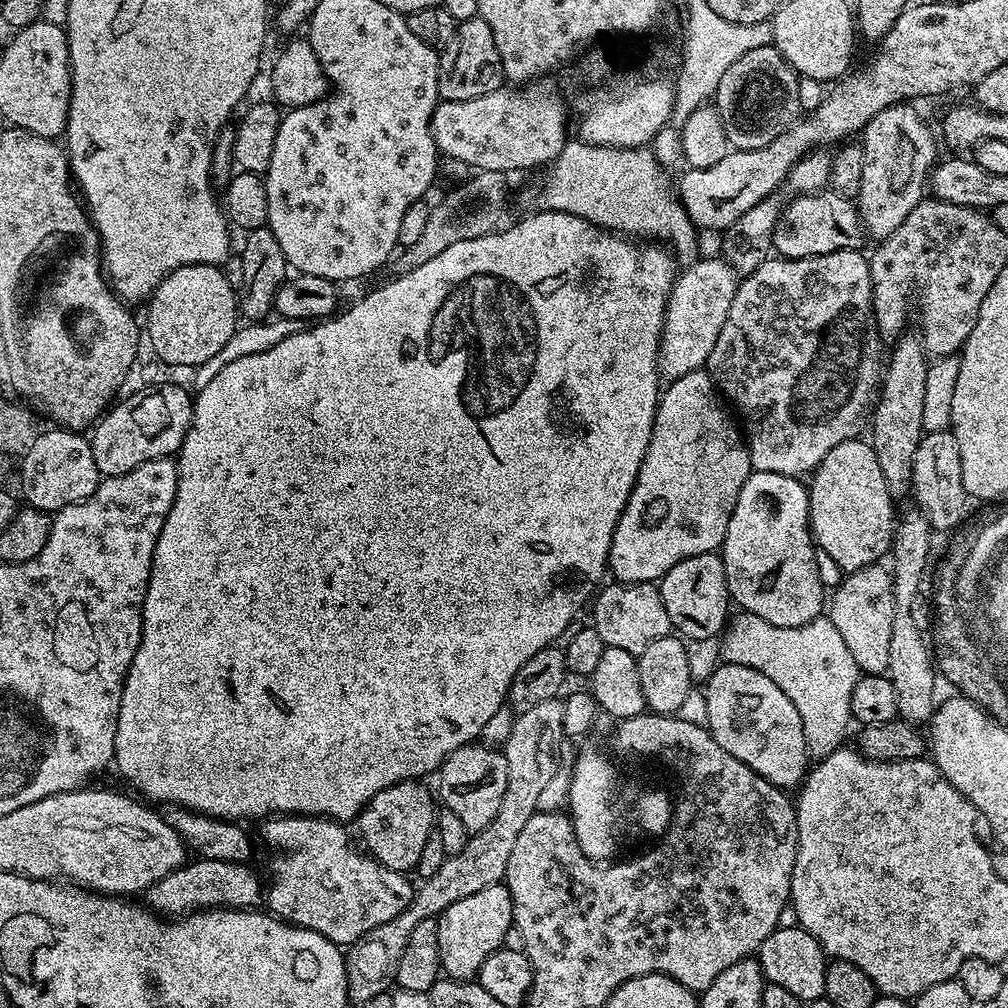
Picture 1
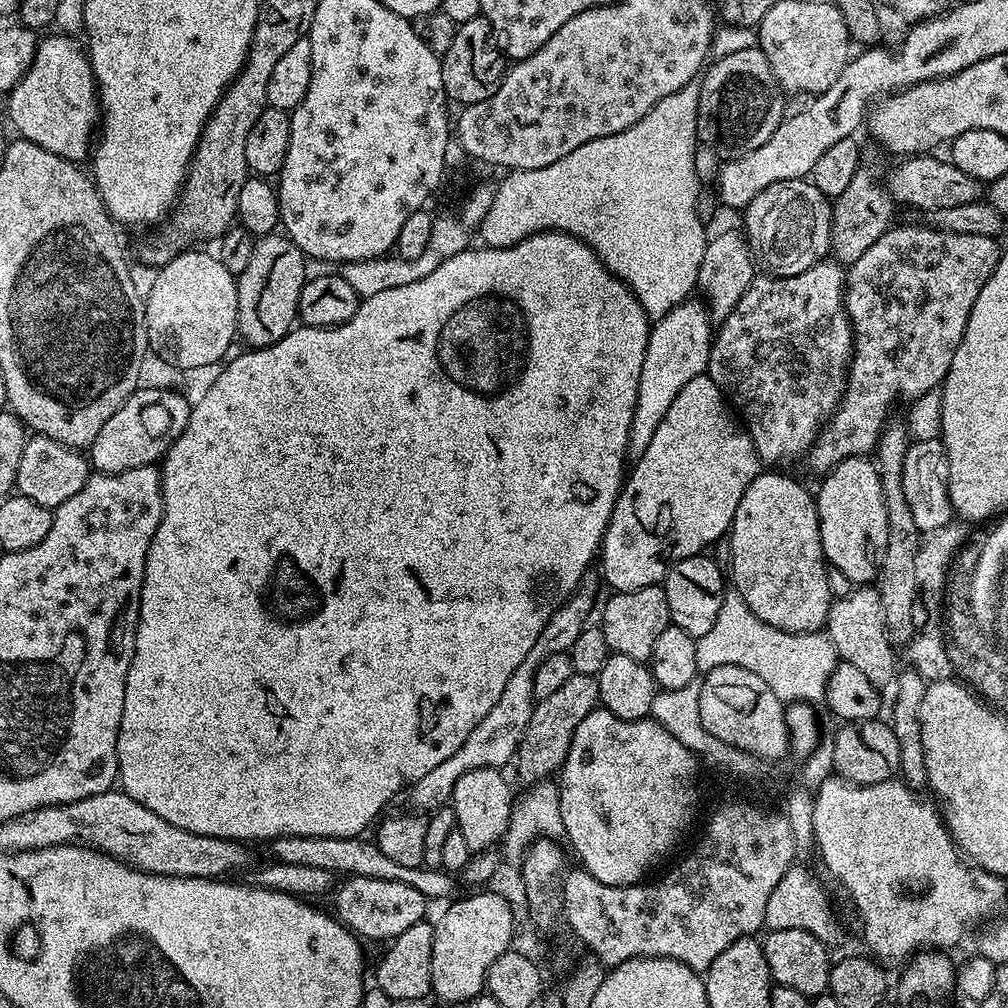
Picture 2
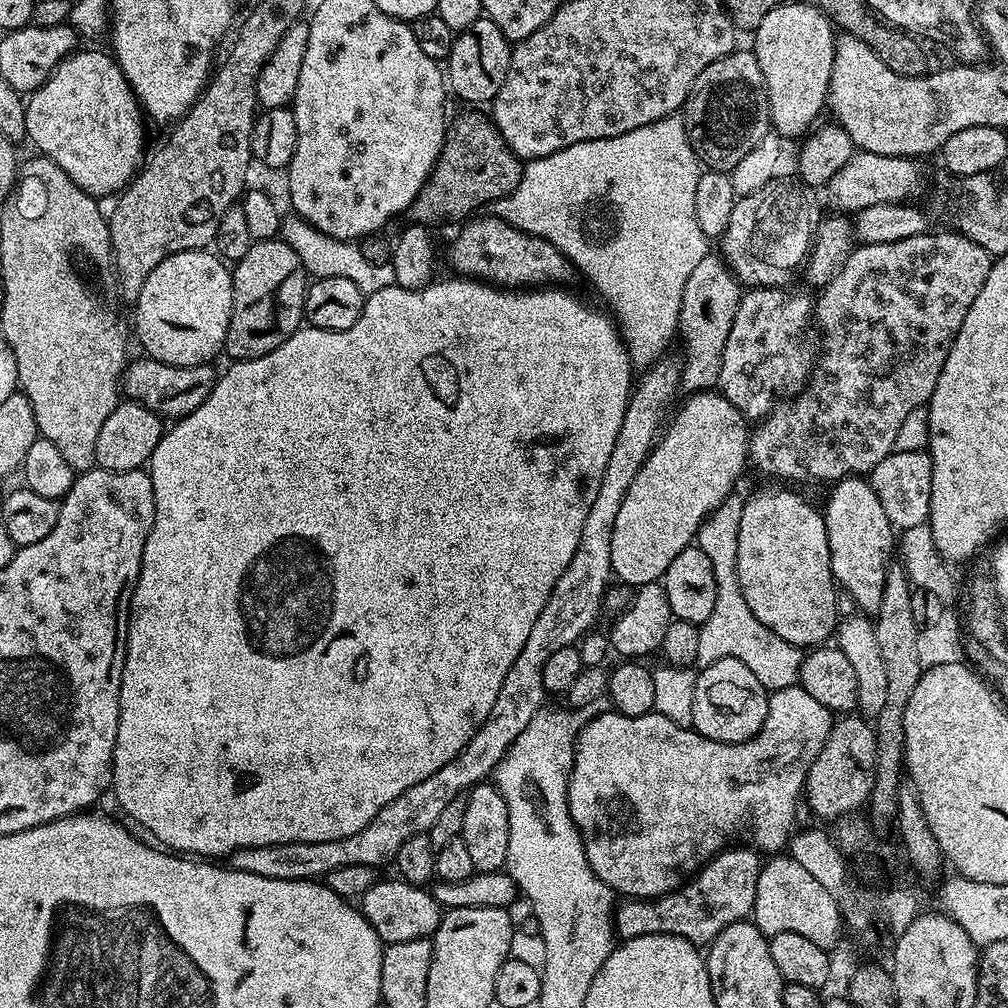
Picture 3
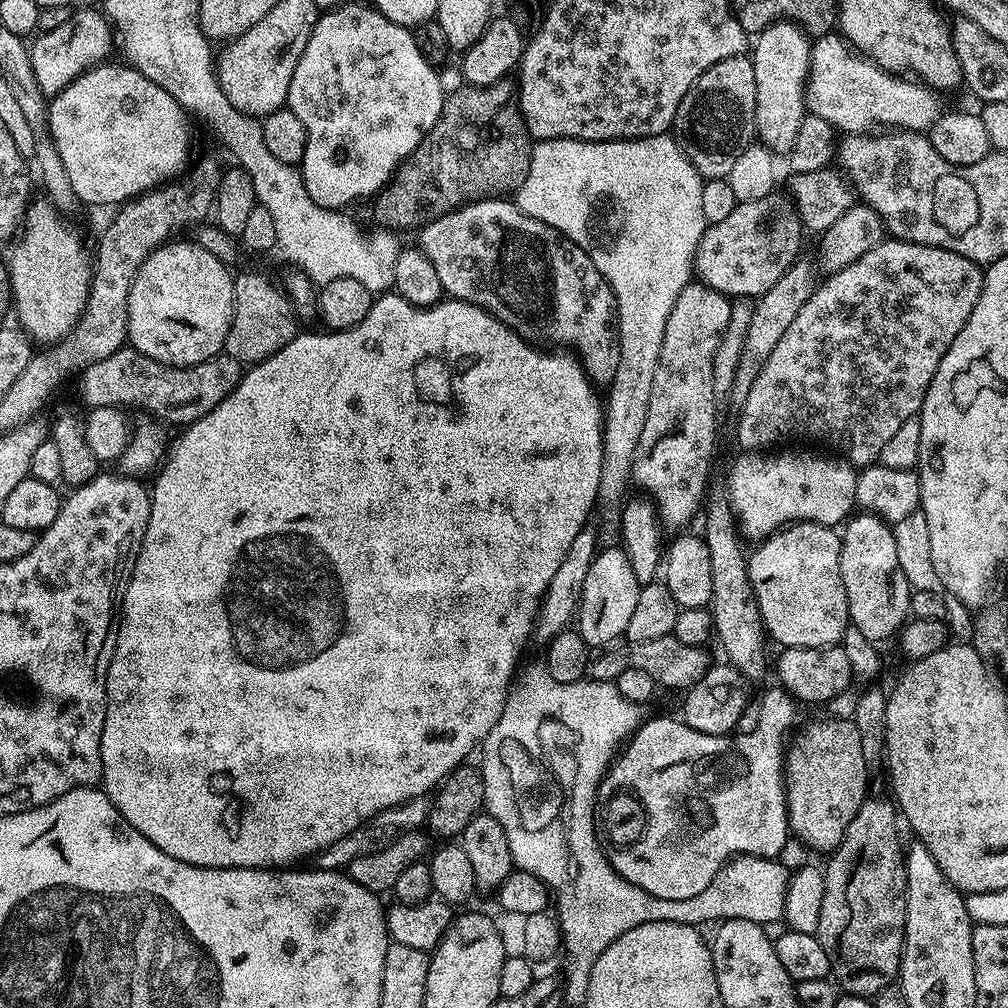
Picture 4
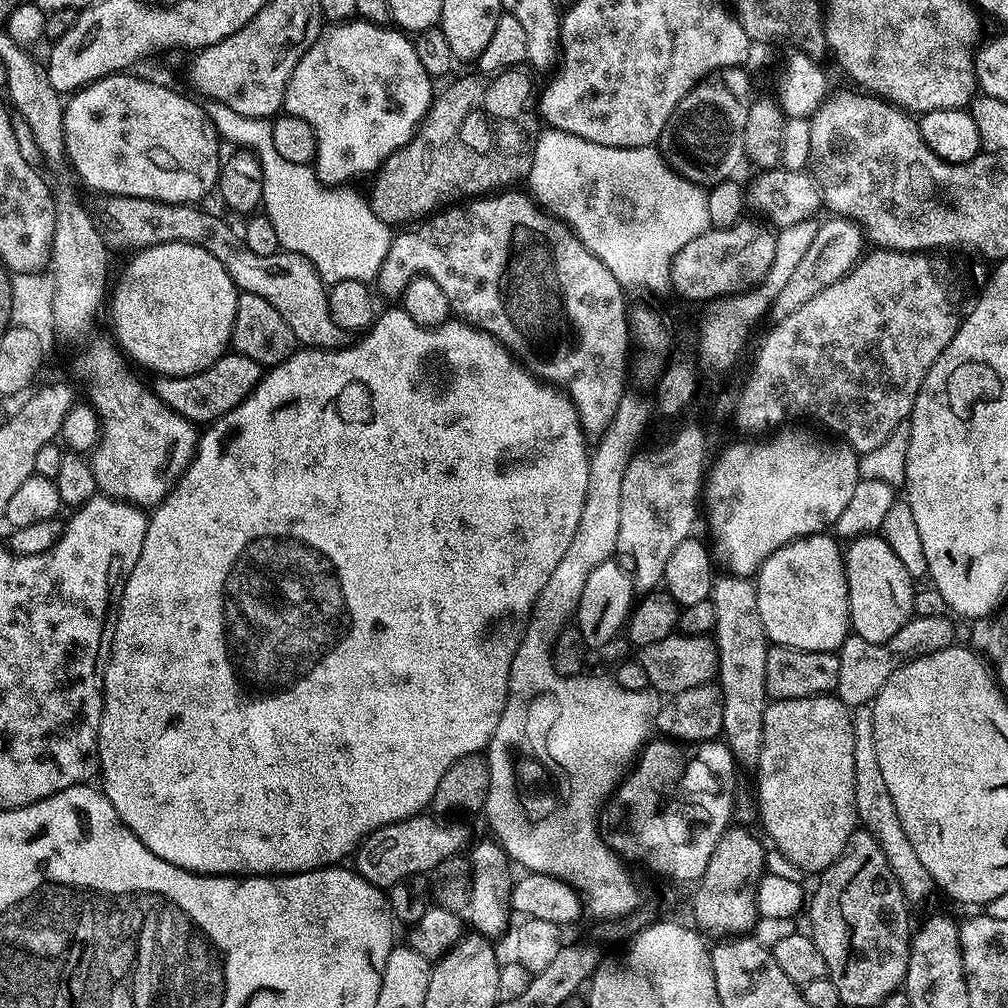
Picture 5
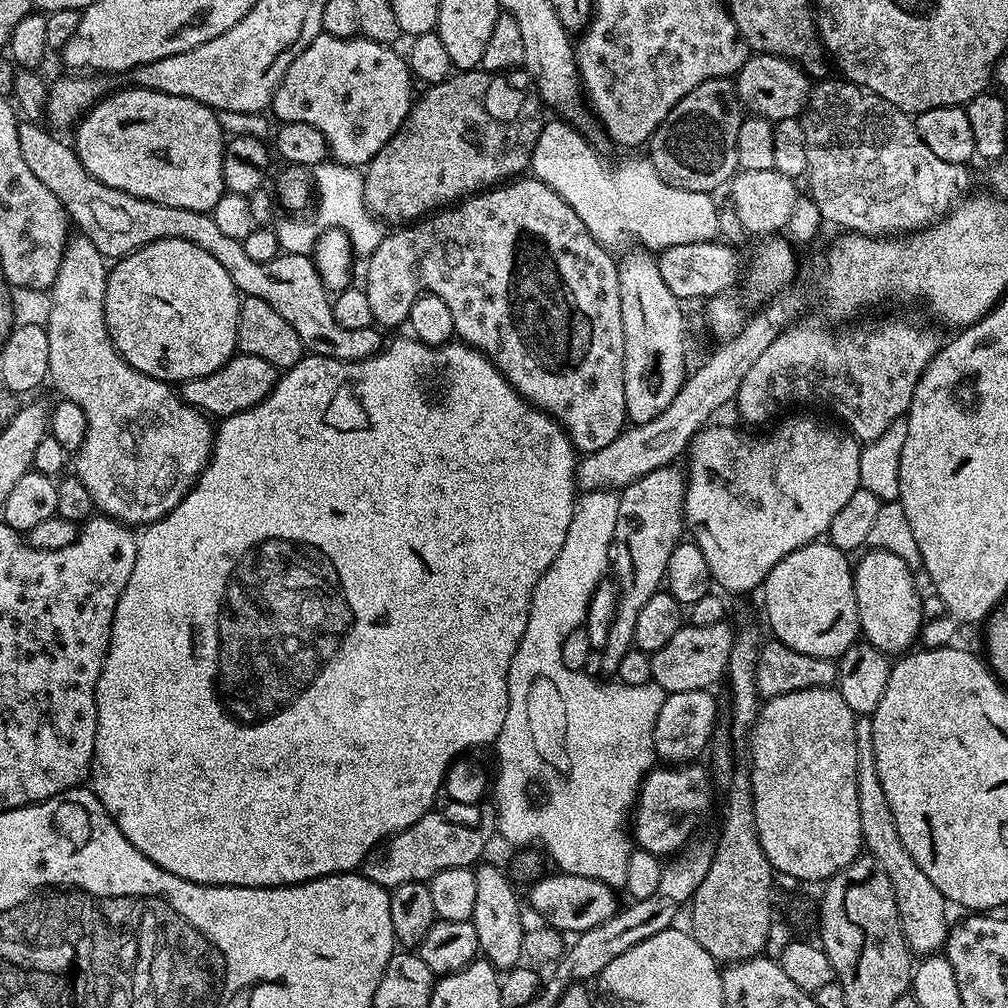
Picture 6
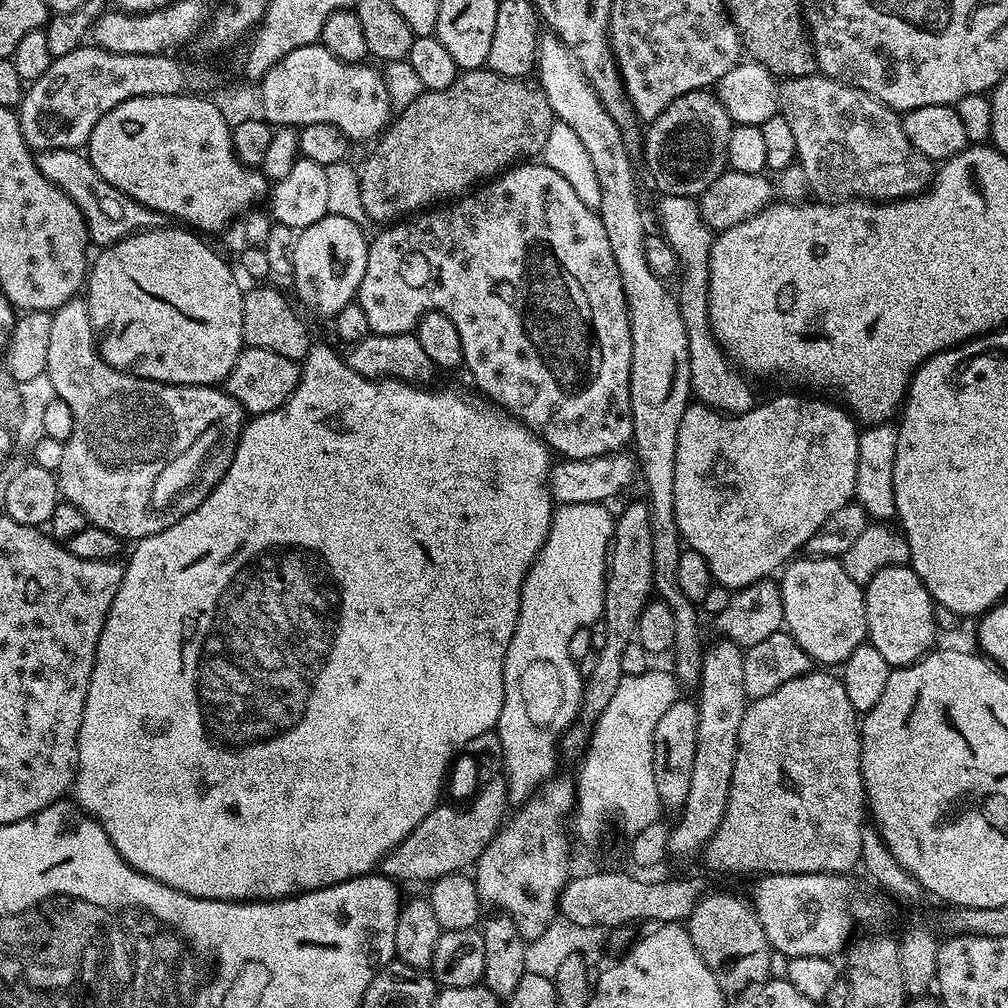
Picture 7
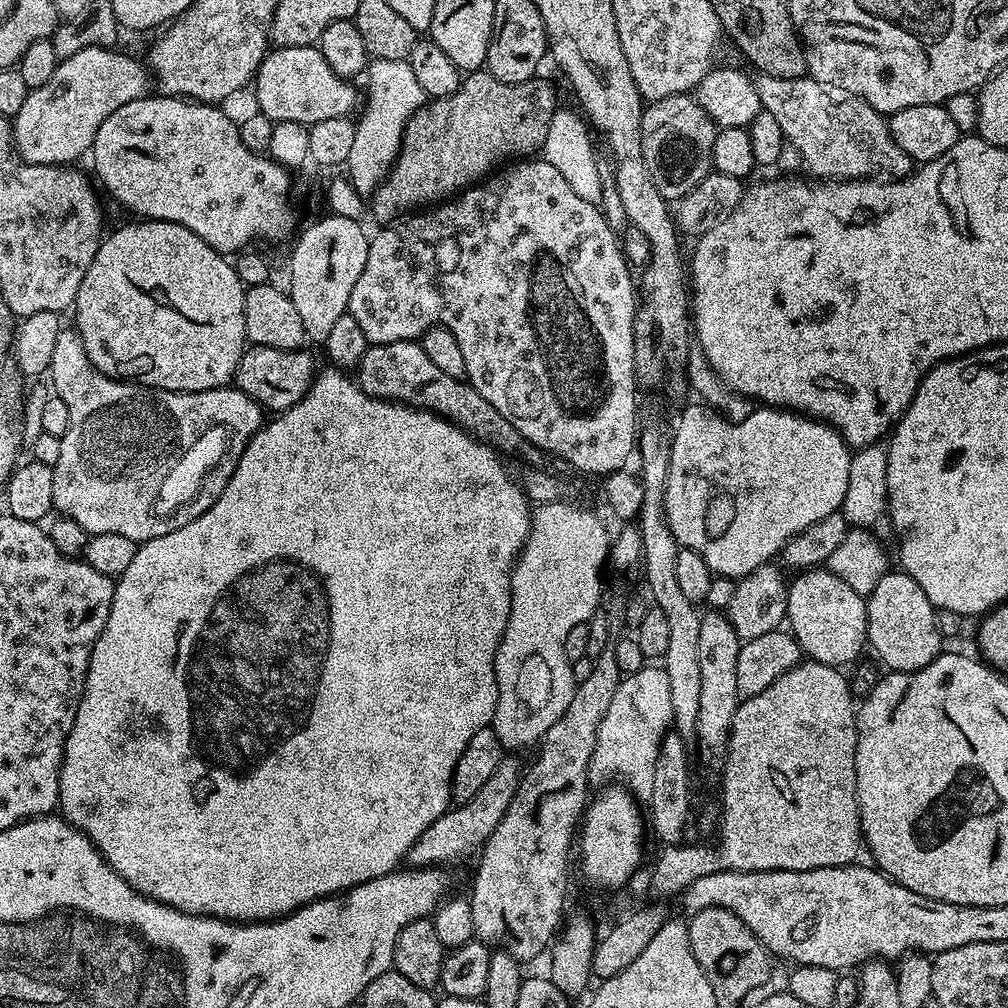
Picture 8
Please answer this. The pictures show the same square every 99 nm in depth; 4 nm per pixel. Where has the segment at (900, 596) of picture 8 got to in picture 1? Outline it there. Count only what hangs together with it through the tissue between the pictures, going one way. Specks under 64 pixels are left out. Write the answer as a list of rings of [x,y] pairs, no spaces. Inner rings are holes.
[[[853,438],[843,440],[811,473],[812,484],[808,489],[808,522],[812,530],[812,539],[819,551],[824,552],[847,574],[862,570],[866,566],[883,561],[892,547],[894,501],[886,490],[886,478],[882,478],[882,469],[878,467],[878,458],[867,439]]]

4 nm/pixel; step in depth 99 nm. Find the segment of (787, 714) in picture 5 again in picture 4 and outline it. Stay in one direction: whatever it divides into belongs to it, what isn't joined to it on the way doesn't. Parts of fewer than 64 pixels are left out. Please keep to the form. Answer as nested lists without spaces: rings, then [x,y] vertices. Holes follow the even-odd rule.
[[[828,720],[812,729],[808,736],[801,738],[800,745],[788,756],[786,787],[789,829],[795,835],[797,832],[812,848],[836,849],[846,834],[846,826],[854,822],[854,814],[858,814],[862,802],[869,795],[868,775],[870,769],[866,762],[866,754],[862,754],[862,734],[858,734],[855,720]]]

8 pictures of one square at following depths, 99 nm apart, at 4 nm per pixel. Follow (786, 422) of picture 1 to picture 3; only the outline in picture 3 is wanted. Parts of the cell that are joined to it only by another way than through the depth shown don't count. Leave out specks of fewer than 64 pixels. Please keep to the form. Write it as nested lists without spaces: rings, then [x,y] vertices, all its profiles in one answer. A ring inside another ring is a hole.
[[[749,287],[740,297],[726,350],[722,350],[719,391],[752,422],[763,420],[781,398],[807,384],[818,359],[808,333],[814,324],[813,297],[786,291],[783,287]]]

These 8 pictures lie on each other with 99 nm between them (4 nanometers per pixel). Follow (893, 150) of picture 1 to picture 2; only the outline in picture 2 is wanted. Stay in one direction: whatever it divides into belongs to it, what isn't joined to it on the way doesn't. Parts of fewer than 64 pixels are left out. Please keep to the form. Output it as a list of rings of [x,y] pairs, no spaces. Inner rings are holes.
[[[862,166],[856,171],[854,178],[850,178],[850,186],[846,186],[846,190],[842,190],[842,194],[834,197],[831,205],[832,240],[830,252],[844,266],[850,266],[858,258],[862,258],[862,254],[866,254],[866,250],[870,250],[870,246],[874,246],[874,242],[878,242],[878,238],[882,238],[882,234],[886,234],[894,224],[892,194],[887,187],[880,185],[879,188],[876,185],[876,176],[868,169],[868,166]]]

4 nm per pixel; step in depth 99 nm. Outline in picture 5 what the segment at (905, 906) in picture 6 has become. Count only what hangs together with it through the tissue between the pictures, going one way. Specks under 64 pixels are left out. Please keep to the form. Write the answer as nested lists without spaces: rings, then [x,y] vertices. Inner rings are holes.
[[[857,707],[852,712],[854,726],[854,806],[861,825],[878,838],[890,868],[898,878],[904,891],[904,898],[909,902],[924,899],[934,885],[926,866],[914,854],[914,846],[910,846],[910,838],[906,838],[906,830],[902,830],[902,822],[898,818],[898,810],[894,810],[894,798],[890,798],[890,789],[882,778],[882,770],[878,767],[878,750],[874,746],[874,714],[871,707]]]

